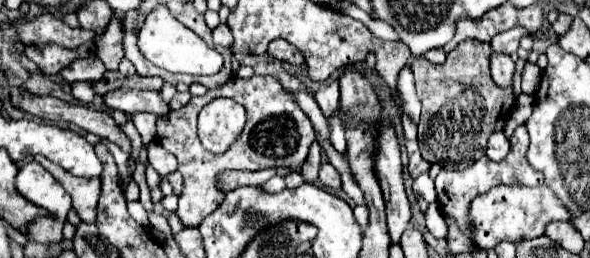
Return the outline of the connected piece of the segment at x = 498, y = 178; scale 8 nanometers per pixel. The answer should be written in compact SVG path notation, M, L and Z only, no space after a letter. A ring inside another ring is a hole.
M518 127L512 135L512 149L508 153L508 157L500 163L494 163L490 161L487 156L483 156L477 160L474 165L466 167L464 171L446 171L442 169L440 175L436 177L436 193L438 193L438 203L440 203L440 209L444 215L452 217L456 227L466 235L470 237L474 233L474 225L470 223L470 217L468 217L468 209L470 209L470 203L474 197L486 193L488 189L496 187L496 185L528 185L528 187L538 187L544 183L544 177L540 171L536 171L528 159L526 159L526 151L528 151L528 145L530 145L530 137L528 137L528 131L526 127Z

